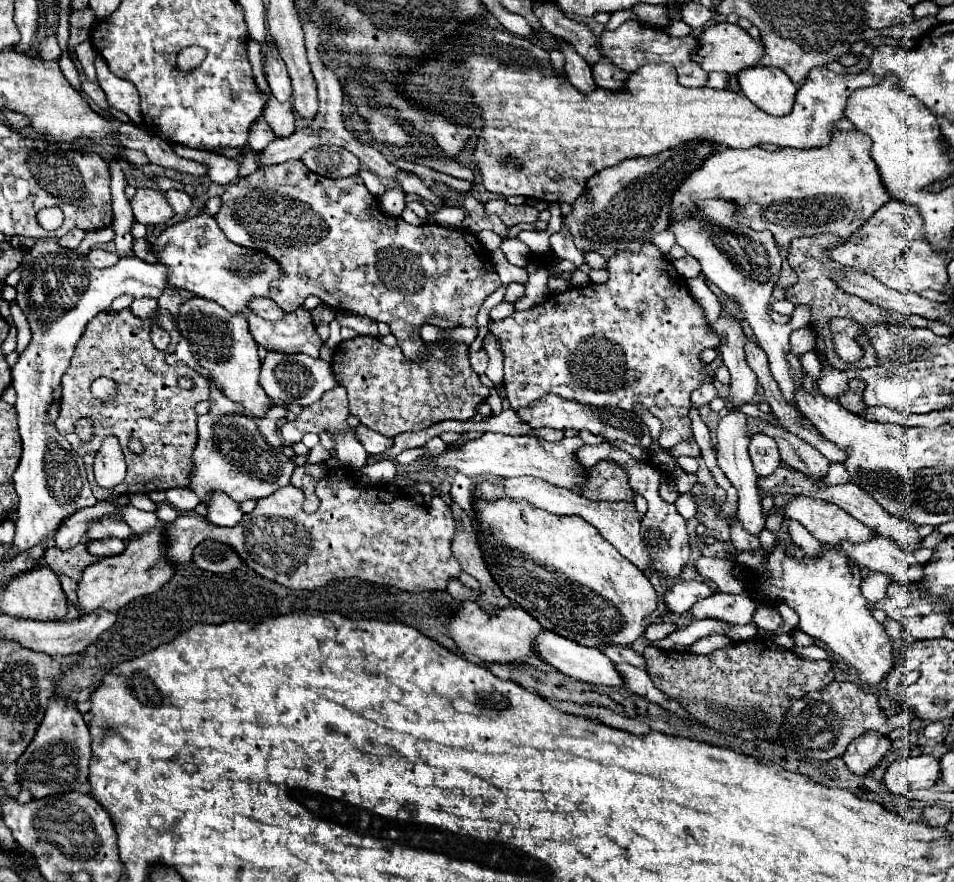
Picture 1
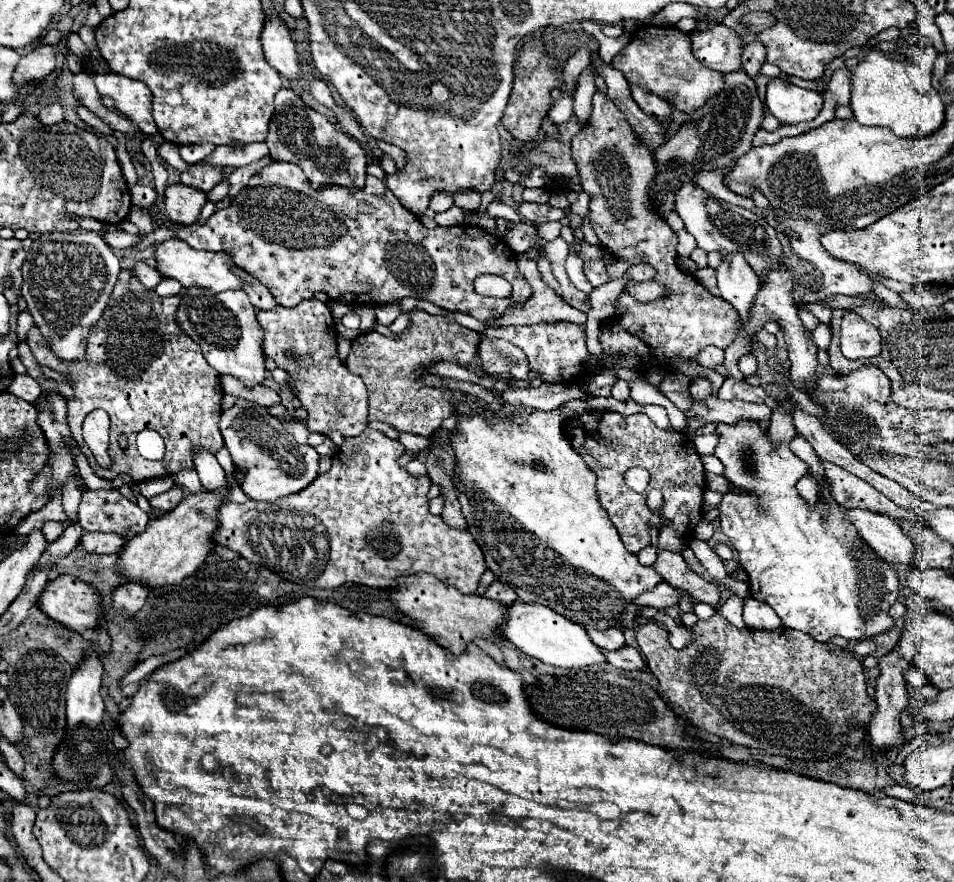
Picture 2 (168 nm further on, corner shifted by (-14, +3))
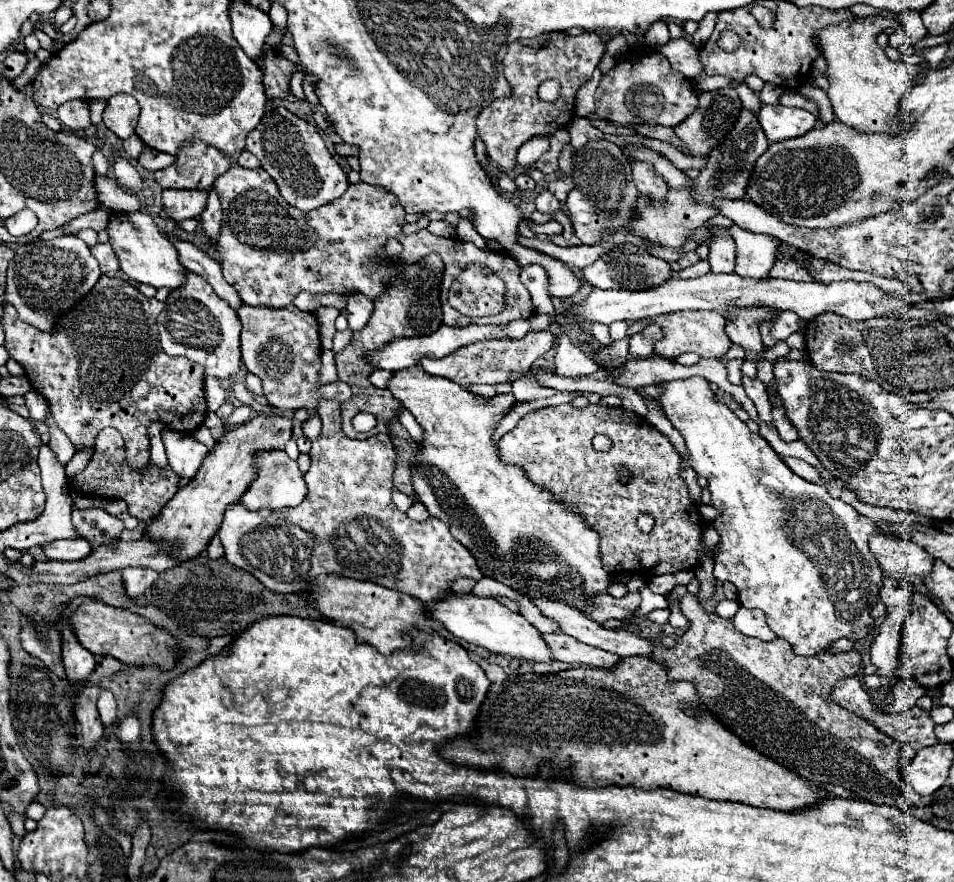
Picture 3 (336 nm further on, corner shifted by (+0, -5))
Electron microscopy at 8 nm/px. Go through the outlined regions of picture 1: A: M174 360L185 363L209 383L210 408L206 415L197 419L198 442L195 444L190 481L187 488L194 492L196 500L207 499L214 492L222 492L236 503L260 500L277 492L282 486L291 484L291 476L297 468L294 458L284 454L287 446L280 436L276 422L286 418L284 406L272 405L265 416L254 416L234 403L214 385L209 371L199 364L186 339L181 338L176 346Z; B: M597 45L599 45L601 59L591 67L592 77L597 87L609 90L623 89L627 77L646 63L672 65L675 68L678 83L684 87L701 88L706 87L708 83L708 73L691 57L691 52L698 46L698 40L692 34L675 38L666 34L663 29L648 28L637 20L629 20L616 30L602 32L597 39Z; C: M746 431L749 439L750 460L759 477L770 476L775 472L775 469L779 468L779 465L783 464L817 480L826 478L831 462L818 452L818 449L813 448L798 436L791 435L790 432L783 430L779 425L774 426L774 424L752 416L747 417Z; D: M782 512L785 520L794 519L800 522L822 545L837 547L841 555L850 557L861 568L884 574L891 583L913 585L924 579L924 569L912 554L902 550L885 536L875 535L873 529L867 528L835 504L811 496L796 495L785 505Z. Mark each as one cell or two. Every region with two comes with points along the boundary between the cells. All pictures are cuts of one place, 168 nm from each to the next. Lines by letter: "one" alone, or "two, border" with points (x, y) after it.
A: one
B: two, border (601, 57), (605, 56), (629, 74)
C: two, border (749, 439), (756, 433), (768, 435), (777, 445), (779, 458), (782, 463)
D: two, border (875, 535), (859, 543), (842, 541), (836, 546)

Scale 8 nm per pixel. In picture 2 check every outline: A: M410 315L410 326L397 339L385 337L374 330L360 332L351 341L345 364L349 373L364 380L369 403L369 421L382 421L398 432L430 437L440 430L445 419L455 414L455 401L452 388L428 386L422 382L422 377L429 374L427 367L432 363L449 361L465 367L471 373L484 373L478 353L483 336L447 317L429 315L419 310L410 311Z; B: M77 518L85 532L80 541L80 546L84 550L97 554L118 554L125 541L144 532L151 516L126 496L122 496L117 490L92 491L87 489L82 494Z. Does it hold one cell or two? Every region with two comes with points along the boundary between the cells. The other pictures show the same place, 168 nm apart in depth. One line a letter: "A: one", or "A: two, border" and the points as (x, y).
A: one
B: two, border (85, 532), (115, 532), (126, 540)

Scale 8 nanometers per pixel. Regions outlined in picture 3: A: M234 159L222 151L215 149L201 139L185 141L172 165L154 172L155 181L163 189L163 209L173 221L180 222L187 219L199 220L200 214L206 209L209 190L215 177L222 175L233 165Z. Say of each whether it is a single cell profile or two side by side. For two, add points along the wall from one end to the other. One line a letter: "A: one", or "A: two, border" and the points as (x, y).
A: two, border (163, 190), (165, 188), (205, 188), (208, 190)

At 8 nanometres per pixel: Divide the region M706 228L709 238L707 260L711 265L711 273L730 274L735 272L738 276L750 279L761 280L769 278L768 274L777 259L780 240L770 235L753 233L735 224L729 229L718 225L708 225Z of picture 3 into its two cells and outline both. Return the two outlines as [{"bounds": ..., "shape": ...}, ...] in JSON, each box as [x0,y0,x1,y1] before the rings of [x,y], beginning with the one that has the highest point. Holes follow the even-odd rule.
[{"bounds":[729,224,781,279],"shape":[[[735,224],[729,227],[729,232],[735,242],[735,273],[750,279],[768,279],[781,241]]]},{"bounds":[708,225,735,274],"shape":[[[708,225],[708,262],[711,273],[730,274],[735,272],[735,242],[729,229],[718,225]]]}]

